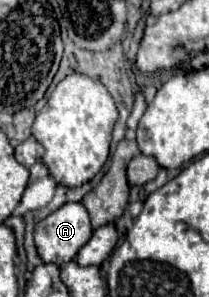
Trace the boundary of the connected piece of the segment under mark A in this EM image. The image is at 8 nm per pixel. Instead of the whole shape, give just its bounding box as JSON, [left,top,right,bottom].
[34,203,90,265]

